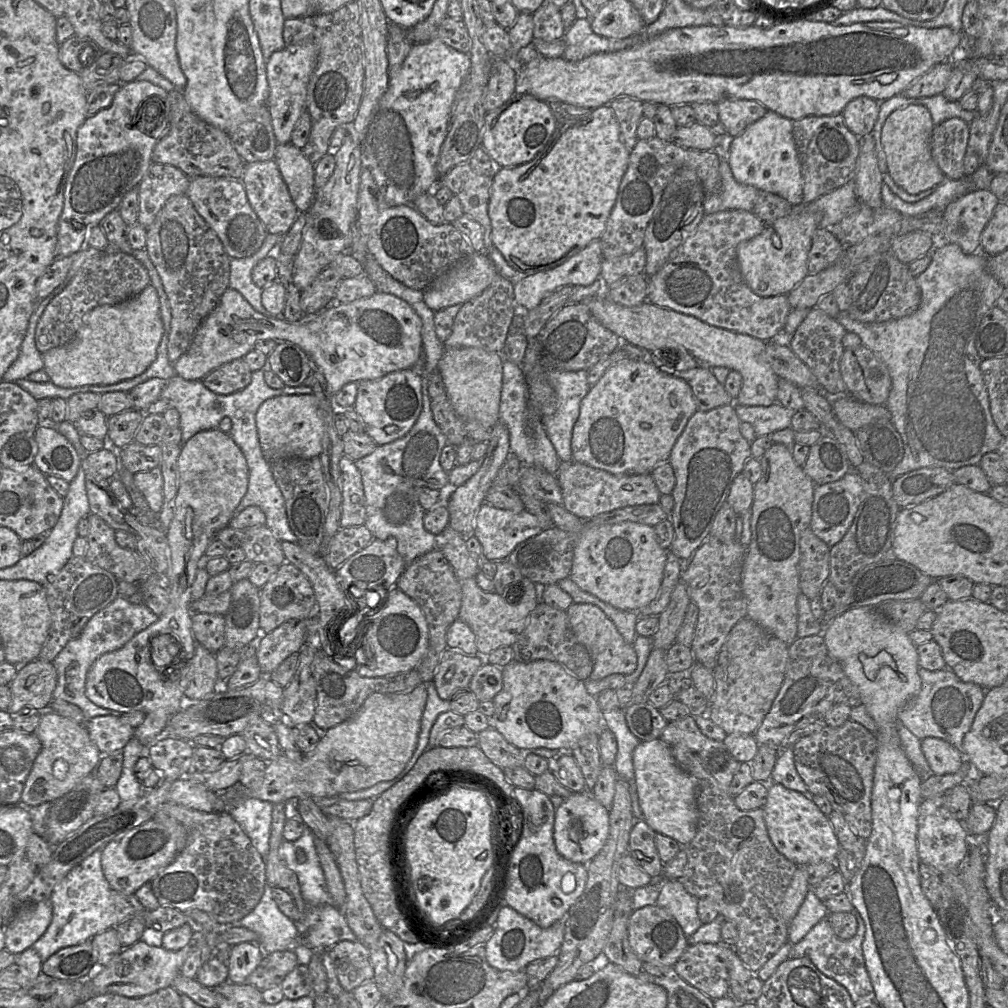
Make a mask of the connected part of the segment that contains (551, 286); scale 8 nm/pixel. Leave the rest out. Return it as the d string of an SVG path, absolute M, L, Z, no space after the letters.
M599 240L592 241L584 249L564 263L545 271L526 276L514 283L515 305L523 312L536 308L540 302L564 286L589 286L600 278L603 262L602 247Z

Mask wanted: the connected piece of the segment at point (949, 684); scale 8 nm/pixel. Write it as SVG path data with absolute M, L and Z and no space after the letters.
M920 667L919 676L921 690L900 710L899 722L903 723L920 740L936 737L962 750L964 736L970 730L983 703L986 689L975 683L963 682L948 667L937 671L929 671Z

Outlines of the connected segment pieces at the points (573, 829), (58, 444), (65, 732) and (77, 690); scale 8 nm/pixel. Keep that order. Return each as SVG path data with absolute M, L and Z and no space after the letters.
M590 791L573 793L564 799L559 808L555 809L553 838L557 852L565 859L587 865L605 845L609 834L609 809L601 805Z
M40 425L34 430L38 446L34 466L44 475L54 475L71 482L81 467L73 445L57 430Z
M53 711L41 712L34 734L41 742L41 750L33 763L20 799L30 807L53 803L71 791L84 777L92 774L101 760L101 753L91 741L85 725Z
M118 595L108 606L96 613L85 625L82 633L67 643L52 661L57 672L57 685L53 699L63 700L78 706L87 719L97 716L119 715L121 713L97 706L85 693L87 673L92 664L103 654L122 648L136 634L158 620L144 603L134 604Z

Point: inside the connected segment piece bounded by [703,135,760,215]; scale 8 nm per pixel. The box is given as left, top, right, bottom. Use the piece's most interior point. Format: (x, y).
(734, 196)

